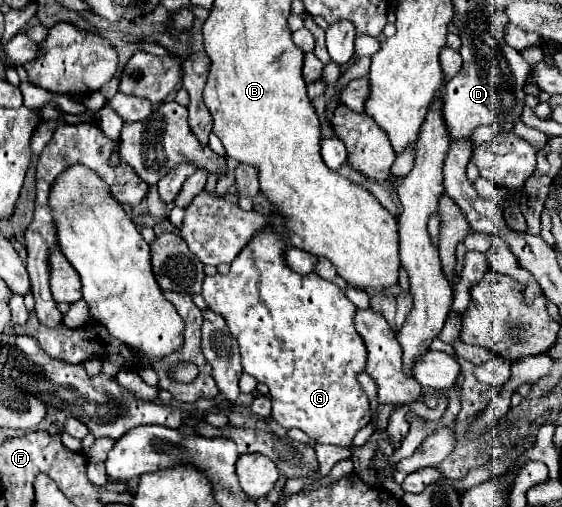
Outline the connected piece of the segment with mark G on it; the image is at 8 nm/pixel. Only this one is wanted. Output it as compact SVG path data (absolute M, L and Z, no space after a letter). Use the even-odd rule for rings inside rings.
M272 222L236 256L228 274L205 277L201 295L208 308L226 320L228 330L238 340L244 372L270 388L272 418L284 430L298 428L306 432L316 444L350 446L356 432L372 420L368 396L356 378L366 366L366 344L352 324L352 302L336 284L316 274L300 276L286 266L284 236L284 228Z

